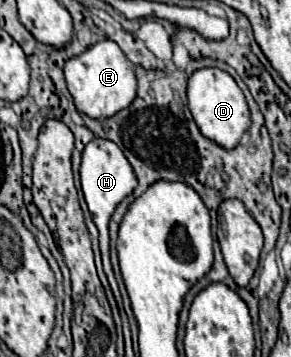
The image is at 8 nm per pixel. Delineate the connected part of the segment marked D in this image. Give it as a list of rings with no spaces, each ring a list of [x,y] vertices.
[[[204,67],[196,73],[192,73],[192,77],[188,81],[188,109],[192,113],[194,123],[198,125],[200,133],[224,149],[238,147],[240,137],[248,131],[248,127],[252,123],[250,109],[246,105],[242,89],[236,85],[236,81],[228,73],[224,73],[220,69]]]

